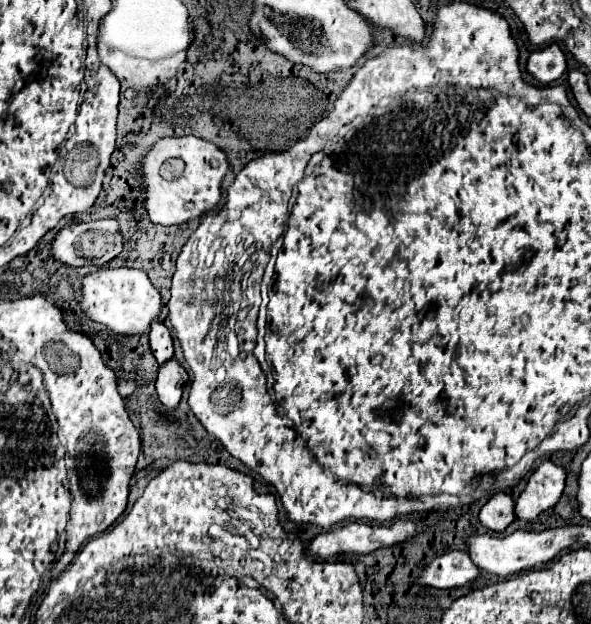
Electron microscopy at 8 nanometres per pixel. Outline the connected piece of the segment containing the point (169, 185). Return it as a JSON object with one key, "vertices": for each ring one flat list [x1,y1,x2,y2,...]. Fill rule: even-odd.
{"vertices":[[193,135,177,137,177,139,175,137,159,139,143,159,143,169,141,169,141,175,145,179,145,189,147,189,145,207,149,211,151,223,181,225,213,211,221,201,221,183,227,171,229,171,227,153,207,139,199,139],[171,157,179,157,187,165,183,175,175,181,167,181,159,175,161,165],[187,211,189,211,189,217,187,217]]}

